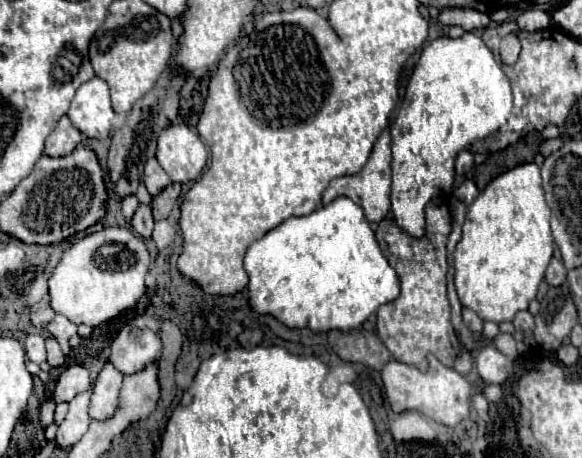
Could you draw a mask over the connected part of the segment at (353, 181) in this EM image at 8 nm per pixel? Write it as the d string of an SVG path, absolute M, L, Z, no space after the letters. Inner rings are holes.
M387 126L381 132L381 136L377 138L373 152L371 152L367 164L363 166L363 170L357 174L351 174L351 176L335 178L323 194L323 204L335 200L337 196L347 194L347 198L355 198L355 202L359 202L359 206L363 206L369 222L381 222L389 214L389 208L391 208L389 190L391 190L391 134L389 134L389 126Z

